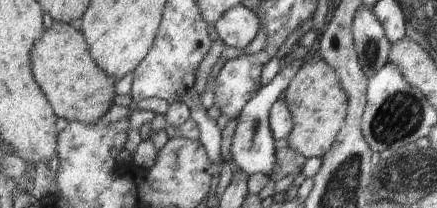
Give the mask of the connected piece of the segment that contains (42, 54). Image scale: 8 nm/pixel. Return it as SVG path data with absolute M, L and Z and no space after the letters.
M58 23L34 43L30 53L31 71L57 118L84 124L97 123L114 103L116 81L108 78L95 64L85 38L68 23Z

